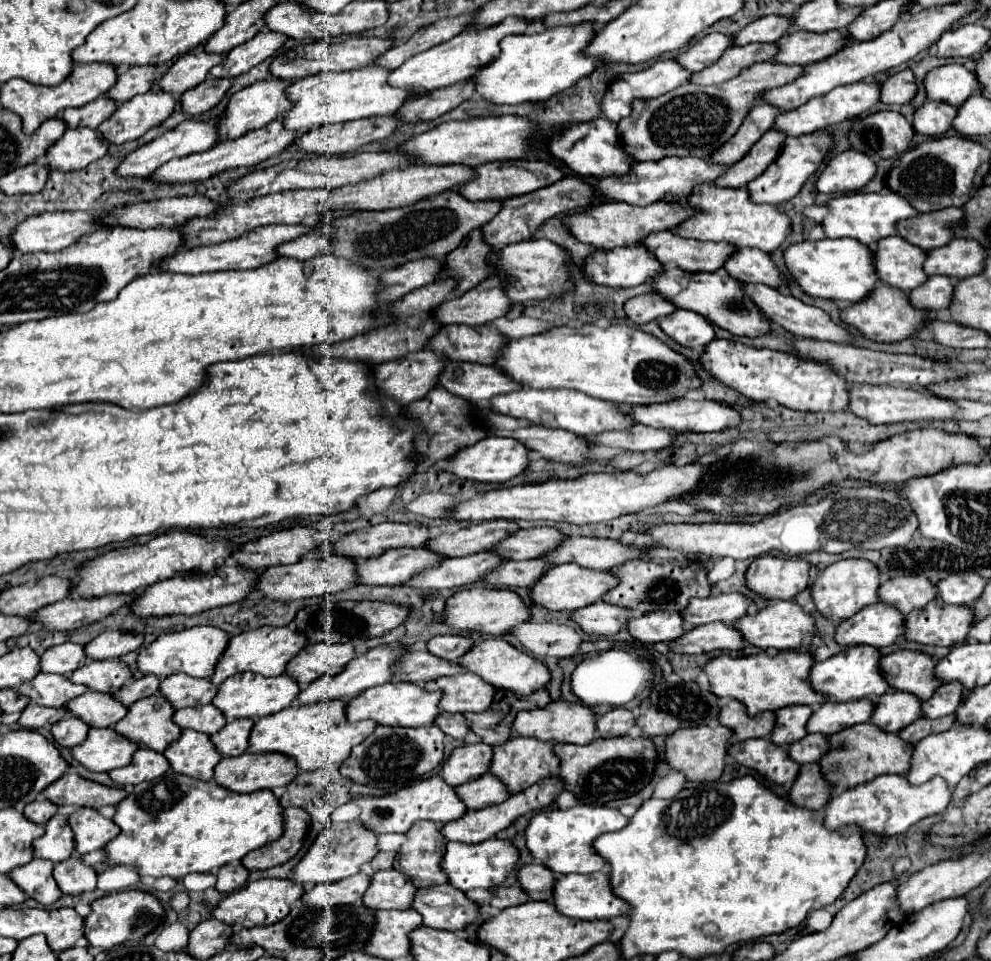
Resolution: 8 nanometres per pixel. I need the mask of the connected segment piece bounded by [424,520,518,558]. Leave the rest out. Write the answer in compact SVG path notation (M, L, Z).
M490 520L480 524L470 524L468 528L460 528L454 534L440 534L426 542L426 550L450 558L450 556L468 556L482 550L490 550L492 544L502 540L504 536L516 532L518 526L510 520Z

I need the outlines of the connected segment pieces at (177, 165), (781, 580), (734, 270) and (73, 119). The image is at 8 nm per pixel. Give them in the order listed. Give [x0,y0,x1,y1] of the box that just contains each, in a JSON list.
[[148,120,300,184],[746,556,810,600],[724,248,786,288],[62,96,118,128]]

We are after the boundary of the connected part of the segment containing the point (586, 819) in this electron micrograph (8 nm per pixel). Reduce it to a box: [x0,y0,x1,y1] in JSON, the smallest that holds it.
[526,804,628,874]

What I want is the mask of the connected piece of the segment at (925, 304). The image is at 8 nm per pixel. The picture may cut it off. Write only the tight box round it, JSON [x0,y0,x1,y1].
[908,276,954,312]

